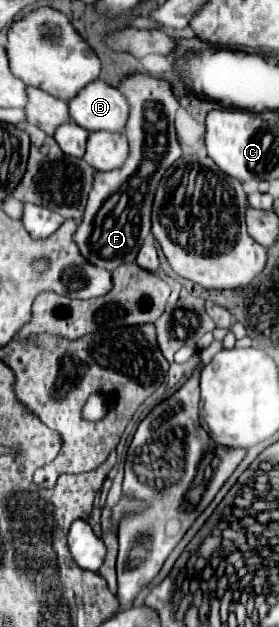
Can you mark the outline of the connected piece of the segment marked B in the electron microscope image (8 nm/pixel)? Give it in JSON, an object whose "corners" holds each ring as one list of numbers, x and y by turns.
{"corners":[[96,79,82,93,68,101,70,117,86,131,124,131,128,119,128,103,124,95]]}

